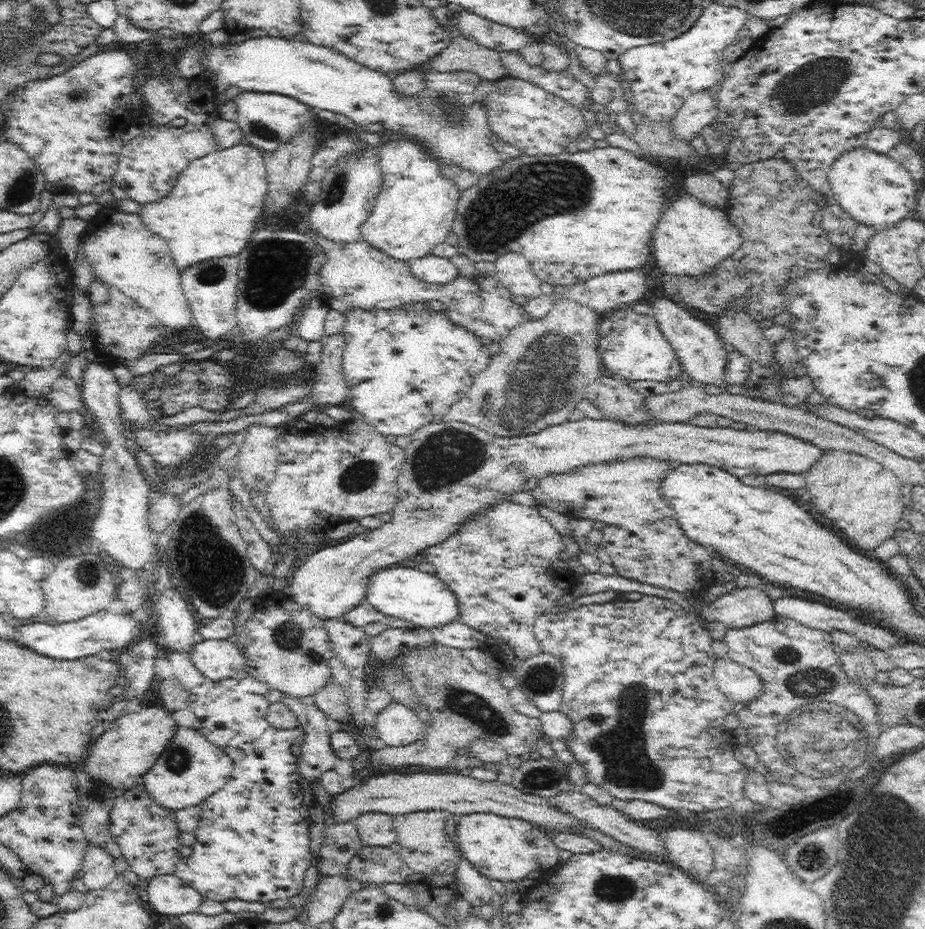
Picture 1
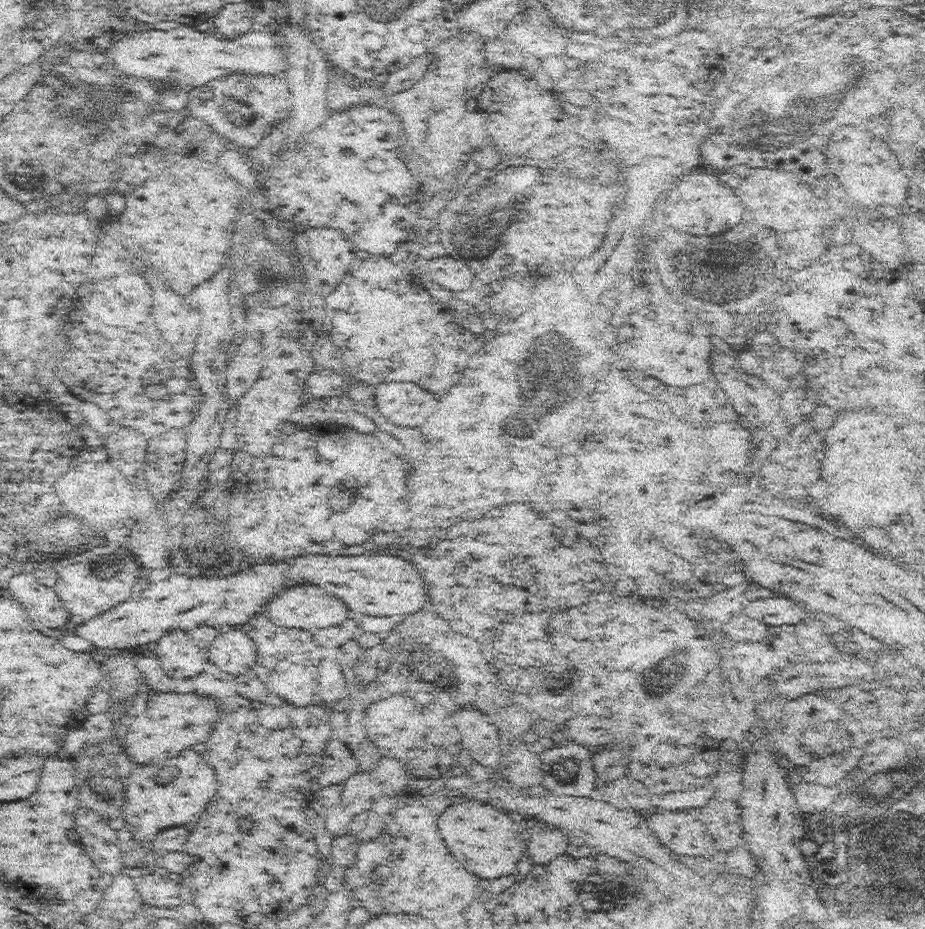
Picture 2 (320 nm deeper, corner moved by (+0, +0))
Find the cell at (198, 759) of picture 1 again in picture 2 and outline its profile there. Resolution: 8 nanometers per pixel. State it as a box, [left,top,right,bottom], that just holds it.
[121,744,219,848]

